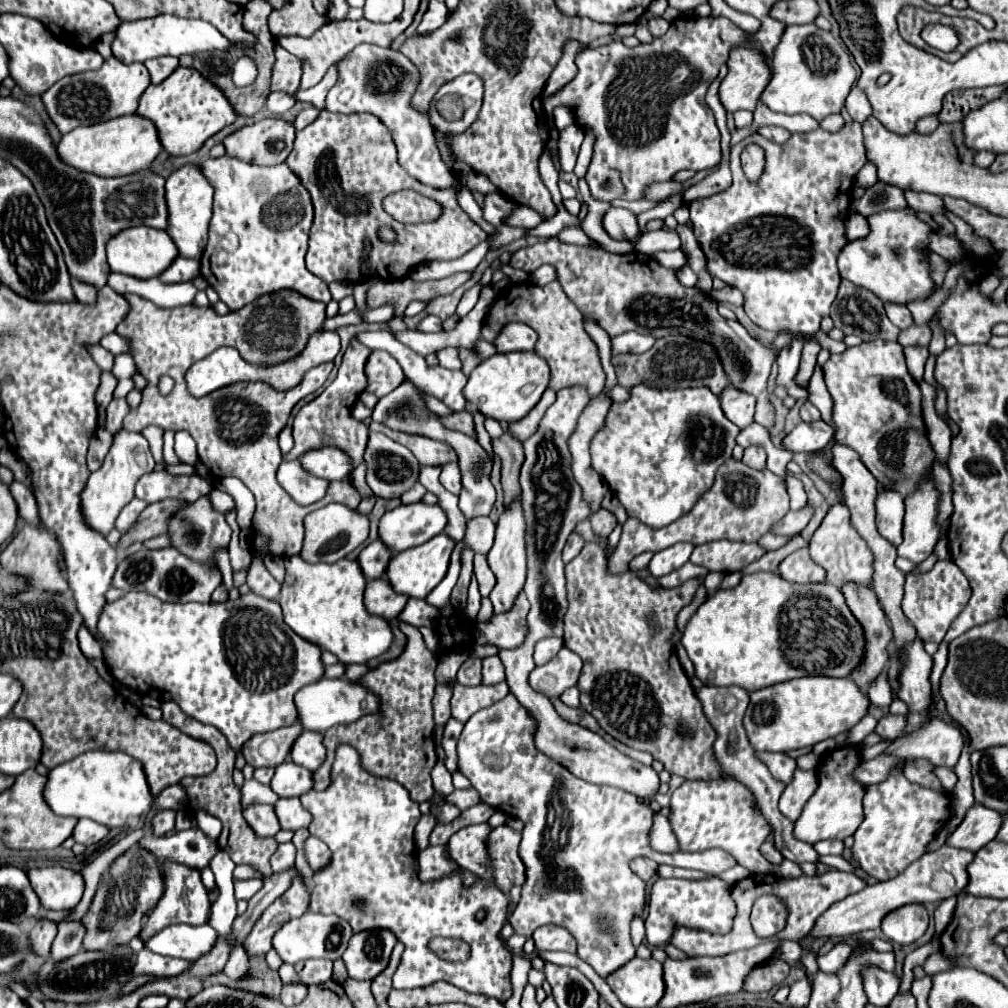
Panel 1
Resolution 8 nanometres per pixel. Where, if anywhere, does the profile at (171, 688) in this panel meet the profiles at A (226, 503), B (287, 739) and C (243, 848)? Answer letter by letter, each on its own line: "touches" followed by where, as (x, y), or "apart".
A: apart
B: touches (266, 731)
C: touches (206, 724)

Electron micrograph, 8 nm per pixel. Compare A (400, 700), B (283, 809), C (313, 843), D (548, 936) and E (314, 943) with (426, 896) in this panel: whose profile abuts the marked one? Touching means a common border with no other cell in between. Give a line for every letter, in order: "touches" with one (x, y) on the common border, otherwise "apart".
A: touches (364, 769)
B: touches (307, 810)
C: touches (328, 849)
D: apart
E: touches (334, 915)

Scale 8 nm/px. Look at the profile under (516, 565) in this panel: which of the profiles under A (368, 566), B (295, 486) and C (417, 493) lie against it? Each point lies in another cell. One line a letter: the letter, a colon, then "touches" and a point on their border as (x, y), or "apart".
A: apart
B: apart
C: apart

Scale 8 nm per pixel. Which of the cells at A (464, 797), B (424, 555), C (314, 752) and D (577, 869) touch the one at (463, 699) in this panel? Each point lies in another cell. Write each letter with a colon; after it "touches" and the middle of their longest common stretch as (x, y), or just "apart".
A: apart
B: apart
C: apart
D: touches (486, 707)

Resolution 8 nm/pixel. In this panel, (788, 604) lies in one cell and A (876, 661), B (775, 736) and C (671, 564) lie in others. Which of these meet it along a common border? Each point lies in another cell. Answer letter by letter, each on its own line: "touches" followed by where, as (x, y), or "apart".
A: touches (860, 627)
B: touches (798, 677)
C: apart

